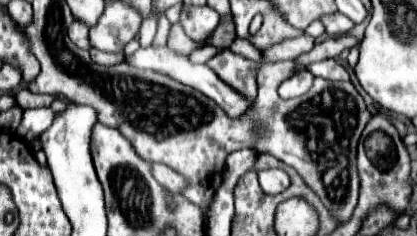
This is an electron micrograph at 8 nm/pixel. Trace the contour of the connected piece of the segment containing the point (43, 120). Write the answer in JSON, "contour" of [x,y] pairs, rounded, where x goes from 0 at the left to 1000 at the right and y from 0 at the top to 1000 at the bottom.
{"contour":[[[67,458],[58,466],[58,492],[53,492],[53,517],[48,534],[38,542],[38,568],[53,576],[58,593],[77,602],[86,593],[110,542],[120,542],[129,508],[129,483],[120,458]]]}

